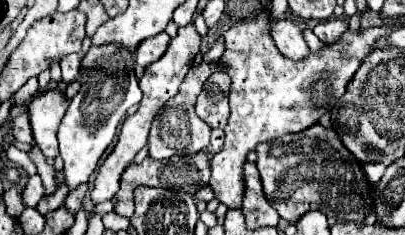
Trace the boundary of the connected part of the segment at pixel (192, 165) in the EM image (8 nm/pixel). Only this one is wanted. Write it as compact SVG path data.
M201 150L191 156L173 156L169 160L153 160L147 156L141 164L129 164L127 170L121 176L121 188L117 192L117 204L115 212L123 217L130 218L135 211L133 192L137 186L163 186L163 188L179 188L189 194L195 194L201 186L209 184L209 162L211 154L207 150Z

